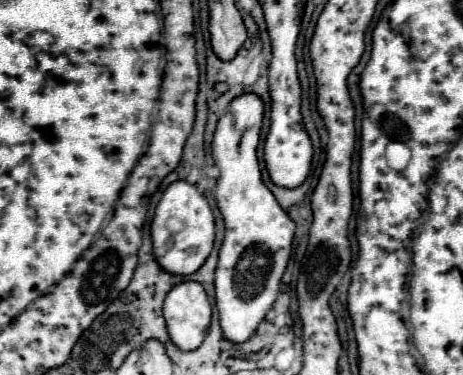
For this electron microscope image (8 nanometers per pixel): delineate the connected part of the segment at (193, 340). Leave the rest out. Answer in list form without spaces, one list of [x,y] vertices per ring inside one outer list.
[[[185,281],[169,291],[163,305],[163,317],[173,345],[189,353],[195,351],[207,335],[211,303],[199,283]]]

